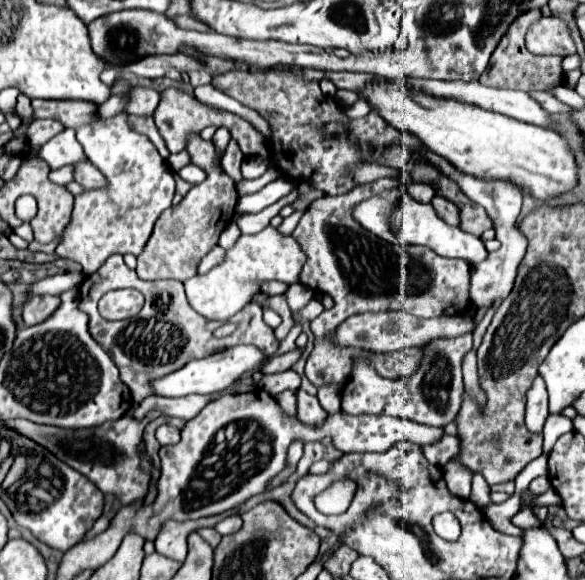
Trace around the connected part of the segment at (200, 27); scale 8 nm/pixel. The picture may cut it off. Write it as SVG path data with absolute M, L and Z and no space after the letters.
M175 16L173 22L175 22L177 26L181 26L181 28L187 28L187 30L197 30L197 32L209 32L209 30L211 30L205 22L197 20L197 18L193 18L193 16Z

